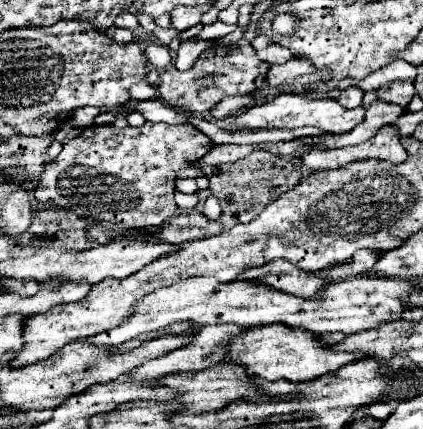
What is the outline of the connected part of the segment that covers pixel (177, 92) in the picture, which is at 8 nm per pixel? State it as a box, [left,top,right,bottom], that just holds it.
[155,47,231,113]

